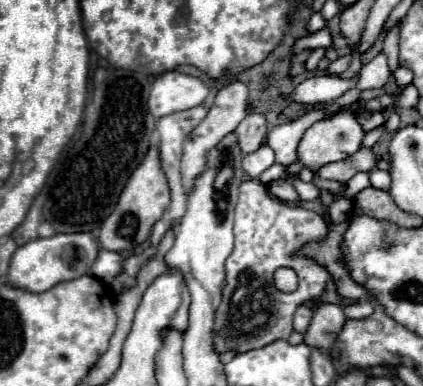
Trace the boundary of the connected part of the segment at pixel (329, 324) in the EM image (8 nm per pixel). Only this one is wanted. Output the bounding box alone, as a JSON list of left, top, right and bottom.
[306,303,346,351]

